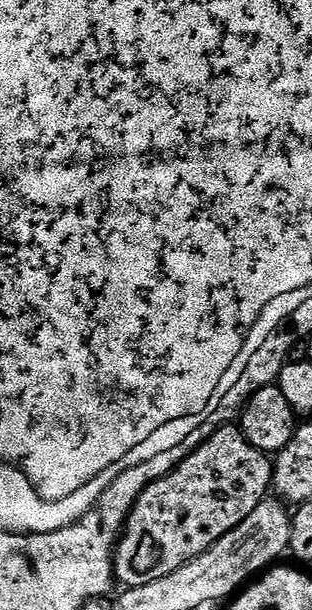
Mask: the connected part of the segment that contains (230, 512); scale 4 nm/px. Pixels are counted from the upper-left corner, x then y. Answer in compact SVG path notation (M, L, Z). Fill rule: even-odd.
M236 424L222 425L214 431L198 449L181 458L181 461L163 479L153 481L139 495L125 521L125 527L119 534L113 555L113 575L118 582L122 581L125 589L143 587L150 577L171 575L171 571L179 571L188 561L194 561L203 551L207 551L227 531L239 527L261 501L266 500L273 484L273 461L261 453L241 433Z

